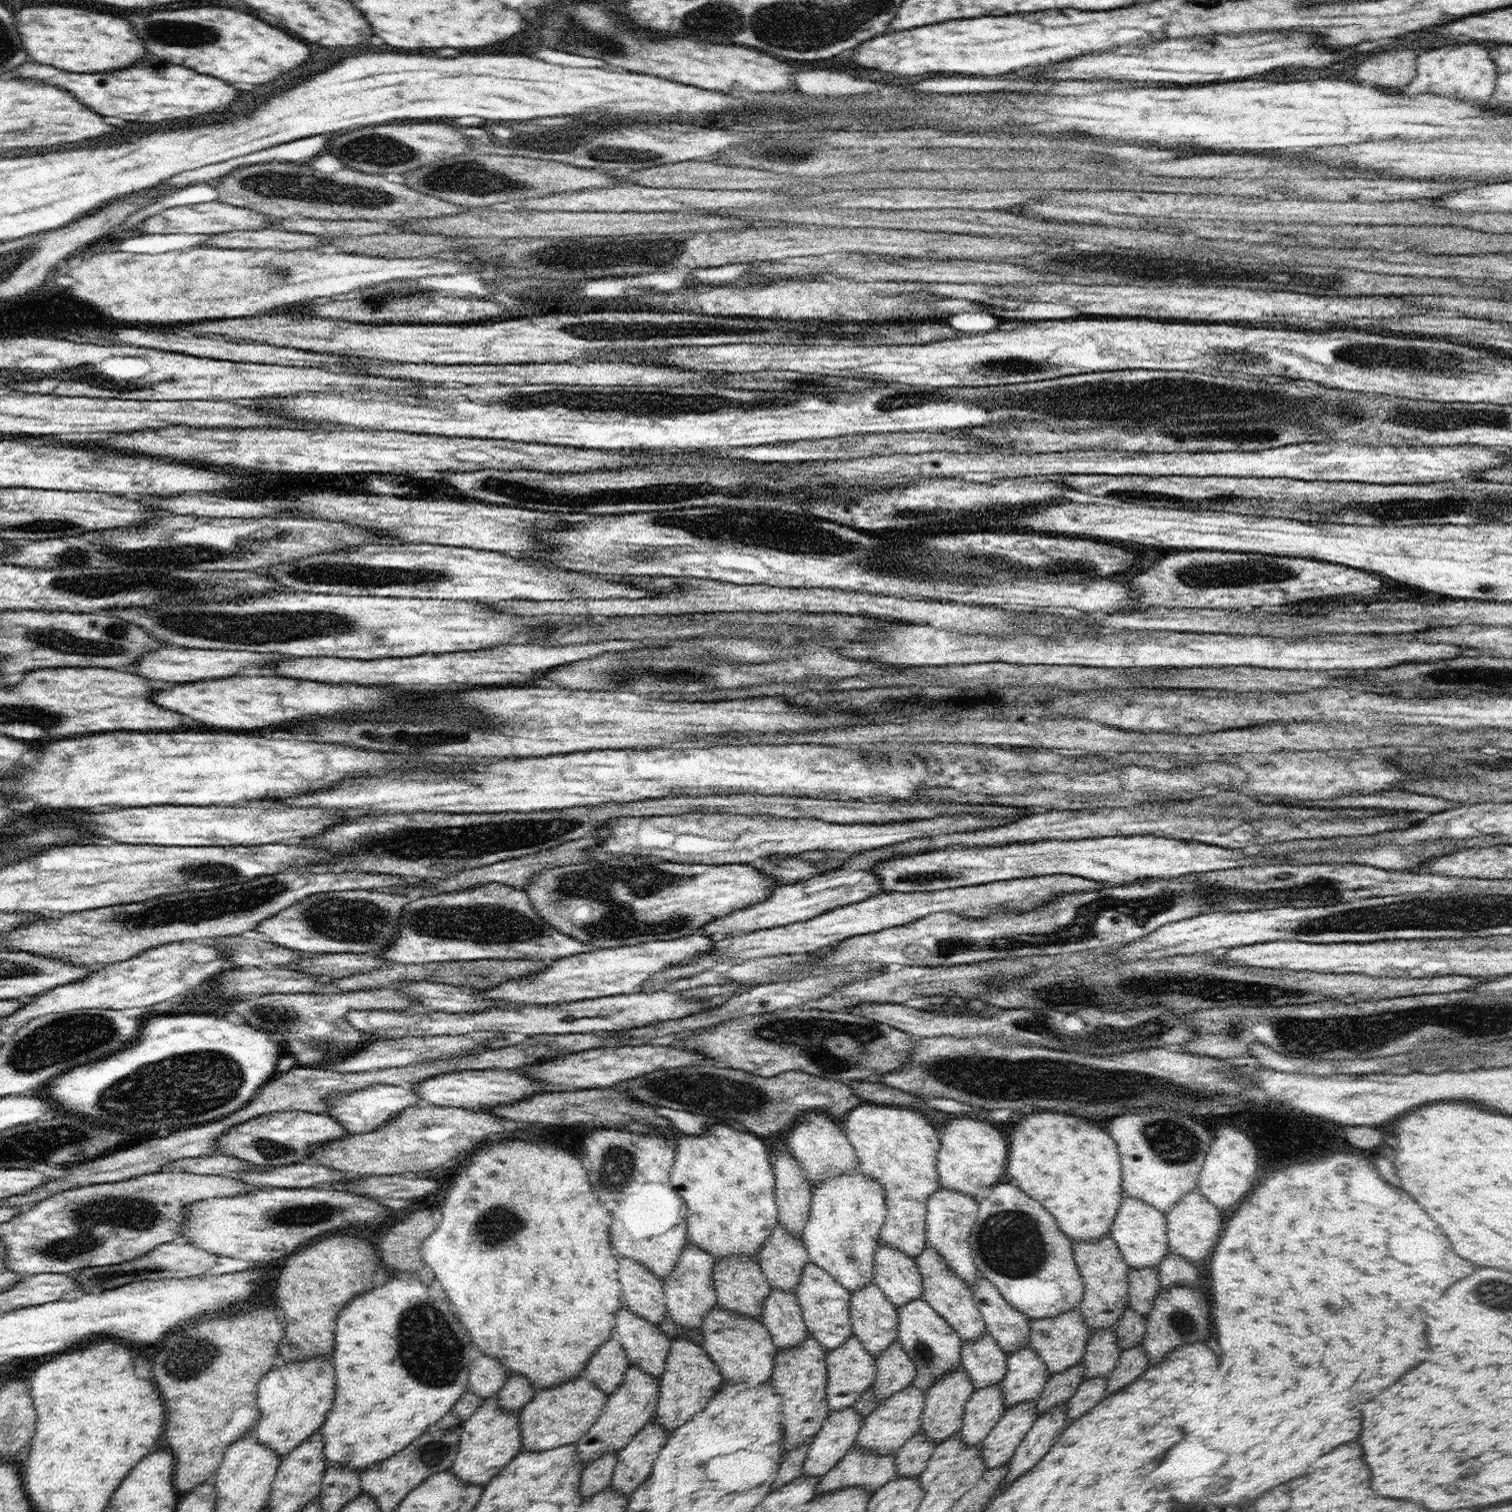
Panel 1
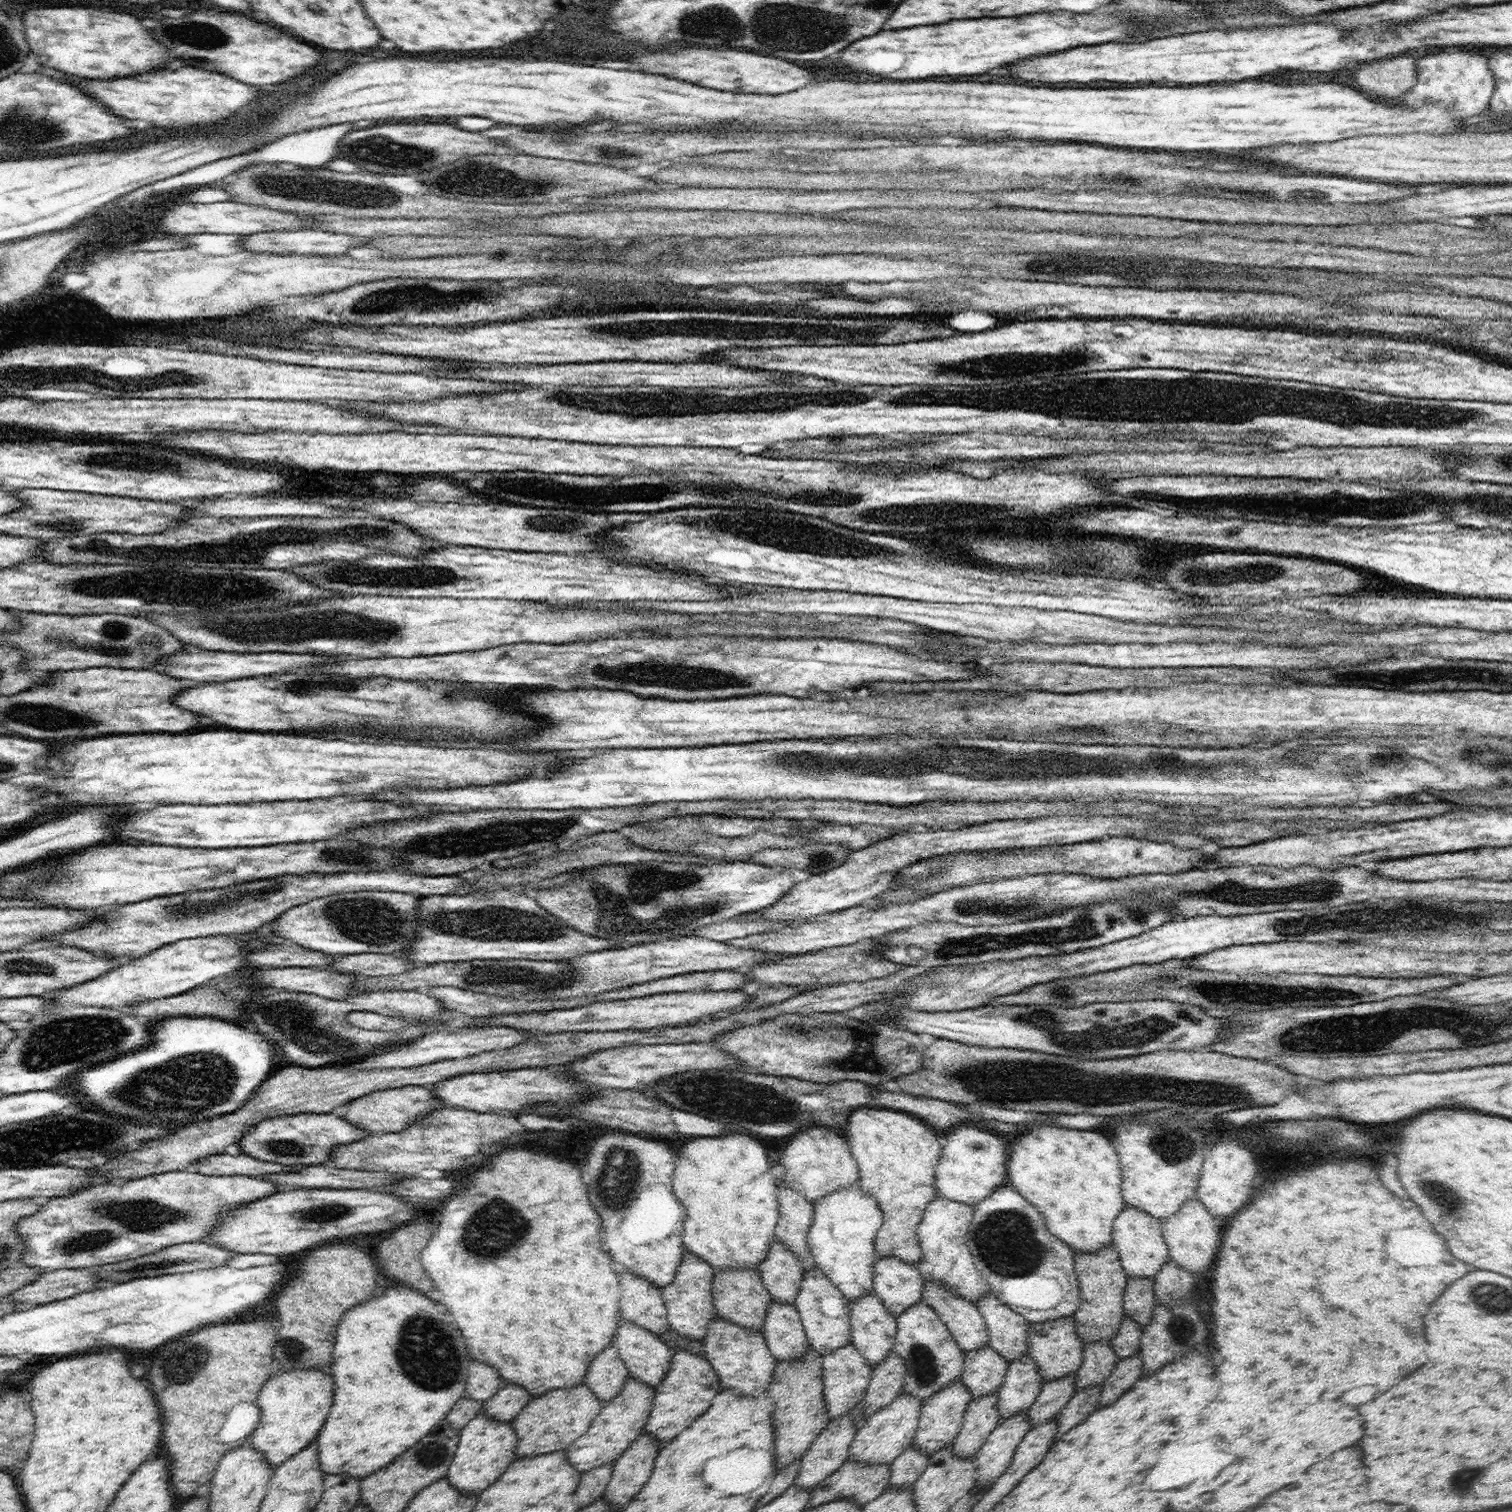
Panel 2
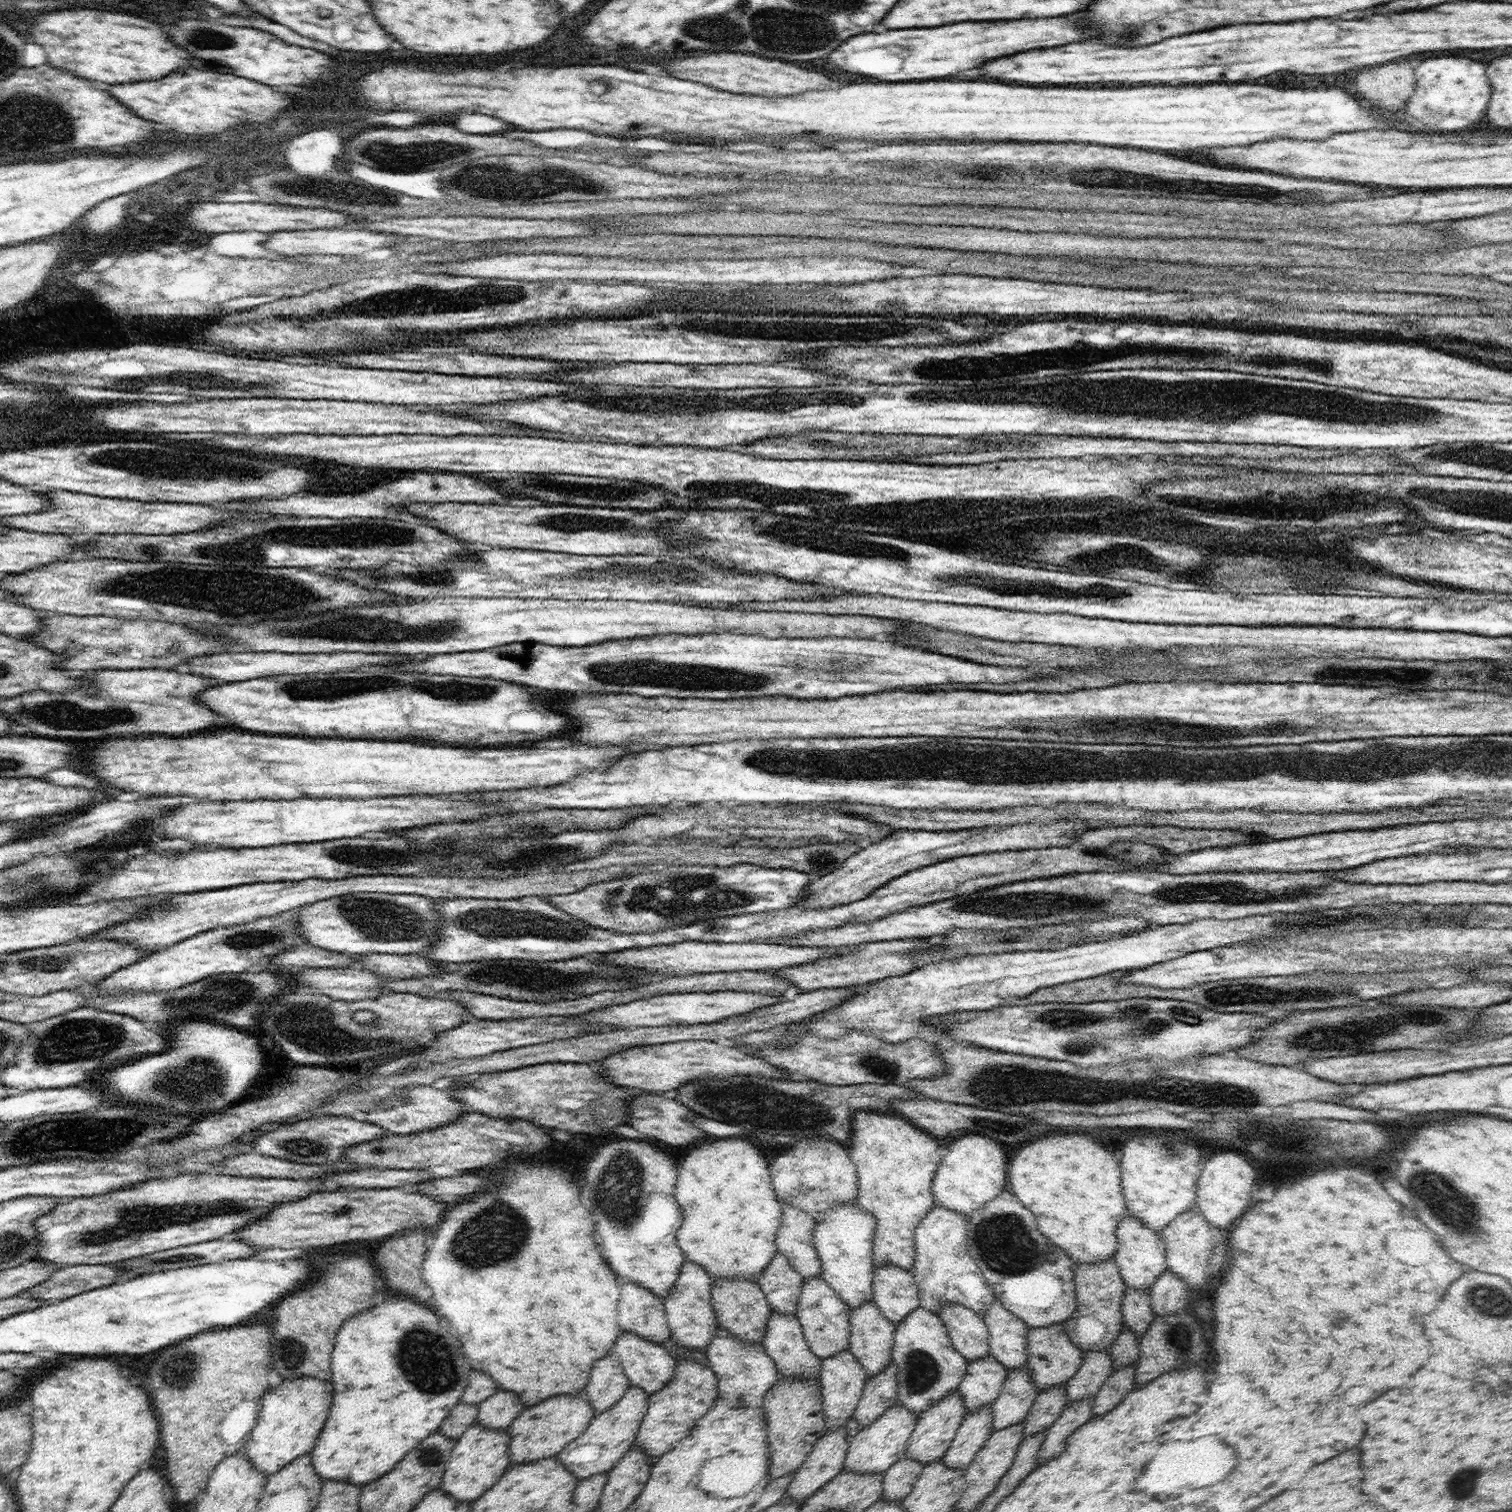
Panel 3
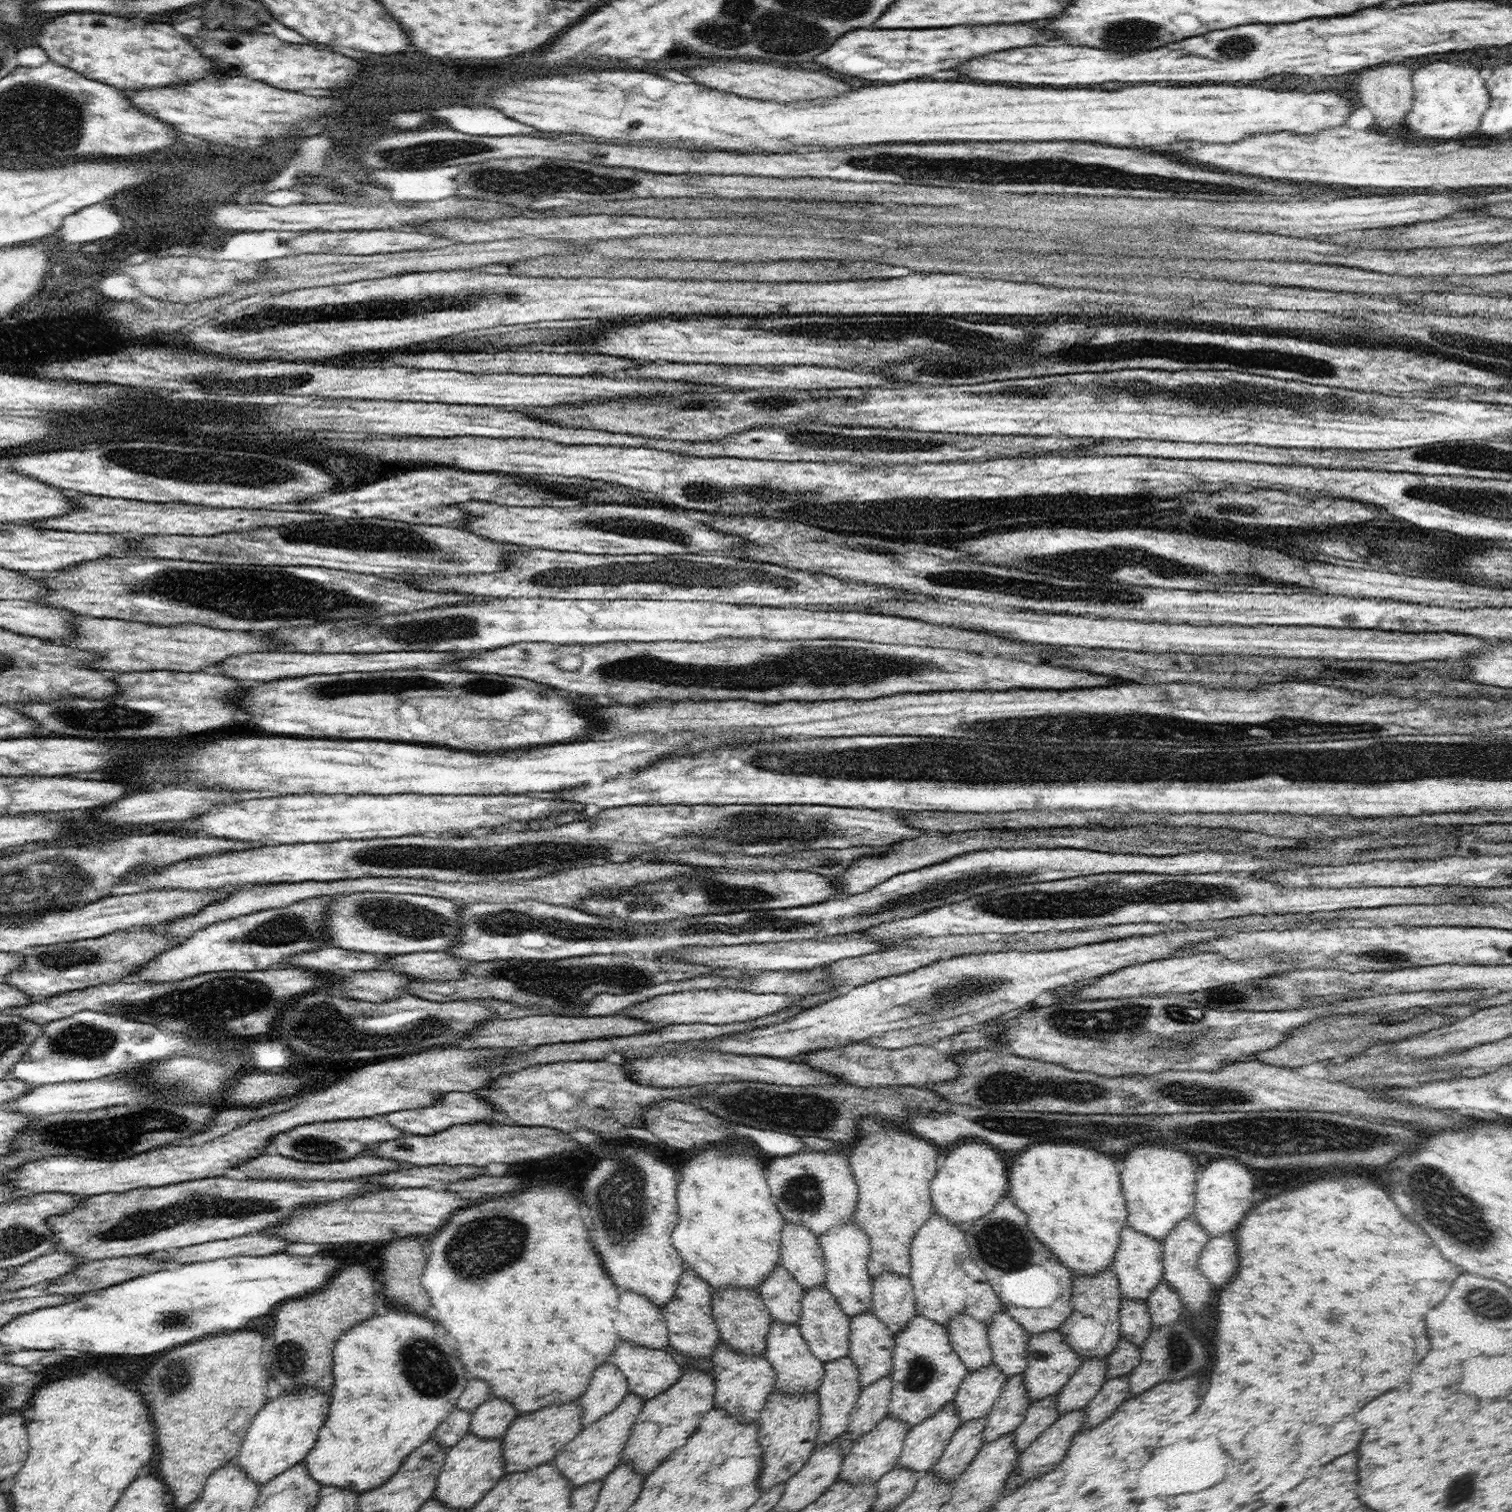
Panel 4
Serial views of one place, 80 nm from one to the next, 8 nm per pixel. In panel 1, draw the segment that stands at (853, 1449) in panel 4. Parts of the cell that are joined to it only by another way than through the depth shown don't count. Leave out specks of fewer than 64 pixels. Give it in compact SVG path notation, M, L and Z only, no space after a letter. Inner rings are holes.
M908 1385L889 1396L866 1418L857 1436L854 1447L860 1447L879 1455L894 1455L897 1450L916 1433L920 1432L921 1416L925 1407L925 1392Z

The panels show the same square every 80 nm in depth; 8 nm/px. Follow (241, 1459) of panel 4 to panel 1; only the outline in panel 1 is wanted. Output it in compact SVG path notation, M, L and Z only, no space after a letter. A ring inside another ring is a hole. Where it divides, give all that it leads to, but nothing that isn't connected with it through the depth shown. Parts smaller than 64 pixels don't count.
M328 1358L294 1361L273 1368L262 1376L257 1386L257 1405L261 1417L254 1428L256 1438L284 1458L324 1424L326 1414L334 1404L334 1394L336 1376Z

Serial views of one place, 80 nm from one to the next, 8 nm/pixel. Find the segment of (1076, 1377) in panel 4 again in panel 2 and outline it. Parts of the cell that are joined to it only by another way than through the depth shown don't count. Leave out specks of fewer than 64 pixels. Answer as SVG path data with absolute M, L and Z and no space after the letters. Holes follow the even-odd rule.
M1110 1340L1086 1343L1081 1367L1076 1372L1076 1392L1090 1385L1102 1384L1118 1362L1119 1358Z

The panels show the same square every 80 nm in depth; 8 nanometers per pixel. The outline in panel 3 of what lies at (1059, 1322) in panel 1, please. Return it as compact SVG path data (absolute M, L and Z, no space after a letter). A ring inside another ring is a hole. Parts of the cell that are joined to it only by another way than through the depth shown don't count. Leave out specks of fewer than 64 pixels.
M1065 1323L1051 1324L1052 1326L1048 1328L1029 1328L1027 1332L1029 1350L1027 1364L1031 1368L1031 1375L1039 1388L1039 1394L1048 1387L1066 1383L1076 1374L1082 1364L1084 1351L1070 1340L1064 1328Z

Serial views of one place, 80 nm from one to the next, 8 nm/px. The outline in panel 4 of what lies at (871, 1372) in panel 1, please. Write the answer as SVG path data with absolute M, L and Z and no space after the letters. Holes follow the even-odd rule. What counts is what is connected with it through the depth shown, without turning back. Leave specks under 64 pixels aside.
M849 1355L824 1363L825 1373L818 1388L820 1405L820 1428L816 1435L815 1447L827 1445L847 1431L849 1418L861 1393L859 1368Z

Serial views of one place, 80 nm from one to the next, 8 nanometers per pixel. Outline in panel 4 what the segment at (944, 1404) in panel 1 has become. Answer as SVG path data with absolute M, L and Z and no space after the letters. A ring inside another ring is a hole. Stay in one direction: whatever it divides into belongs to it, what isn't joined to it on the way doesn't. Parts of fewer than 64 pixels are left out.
M953 1400L947 1402L930 1418L909 1429L896 1467L906 1467L921 1474L930 1471L960 1425Z

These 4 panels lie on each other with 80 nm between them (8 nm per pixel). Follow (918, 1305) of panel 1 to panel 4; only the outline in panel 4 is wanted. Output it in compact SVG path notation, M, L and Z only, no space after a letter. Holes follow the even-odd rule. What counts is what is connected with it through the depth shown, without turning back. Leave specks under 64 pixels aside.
M914 1314L907 1325L908 1328L895 1336L891 1370L893 1387L888 1417L900 1419L908 1428L912 1428L953 1400L969 1370L951 1347L947 1328L918 1314Z

